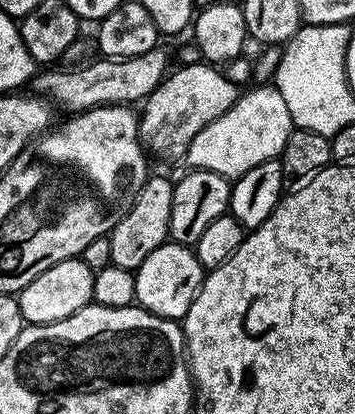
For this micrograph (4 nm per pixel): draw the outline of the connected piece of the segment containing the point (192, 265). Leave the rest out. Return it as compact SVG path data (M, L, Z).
M166 241L139 265L135 272L136 302L152 315L164 319L184 320L187 309L191 309L191 301L195 301L197 290L205 281L207 274L204 267L199 265L196 250L184 243Z

